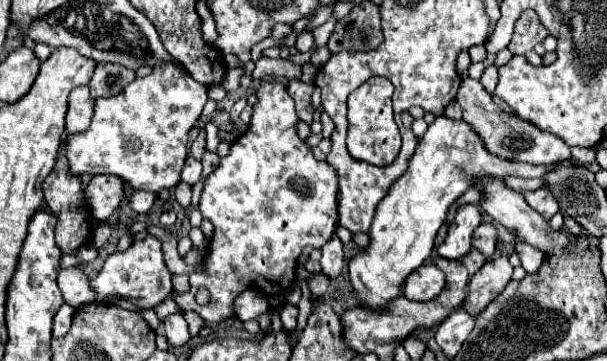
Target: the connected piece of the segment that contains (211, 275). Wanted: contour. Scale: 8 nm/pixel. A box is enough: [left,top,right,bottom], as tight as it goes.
[172,81,338,323]

